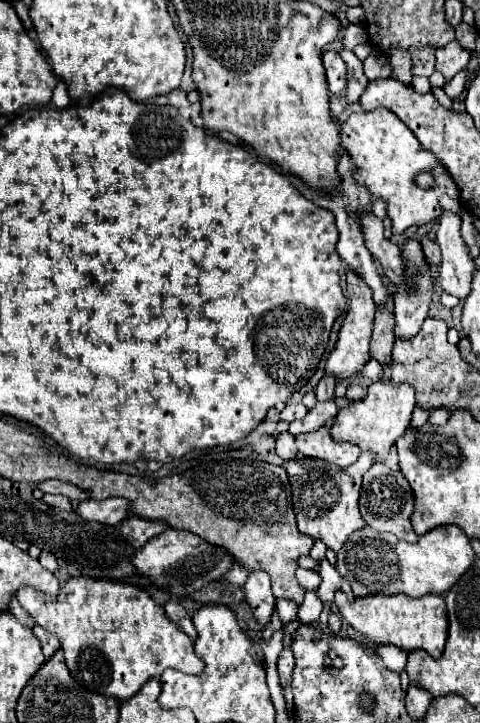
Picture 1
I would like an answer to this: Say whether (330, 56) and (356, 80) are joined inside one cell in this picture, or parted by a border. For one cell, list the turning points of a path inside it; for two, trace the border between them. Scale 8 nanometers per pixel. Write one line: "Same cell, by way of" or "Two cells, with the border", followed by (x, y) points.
Two cells, with the border (339, 52), (346, 66), (347, 85), (346, 90), (344, 91), (343, 98)

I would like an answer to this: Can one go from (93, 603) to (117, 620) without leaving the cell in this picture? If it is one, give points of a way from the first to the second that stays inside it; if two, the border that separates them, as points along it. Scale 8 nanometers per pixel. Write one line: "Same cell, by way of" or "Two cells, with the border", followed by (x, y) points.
Same cell, by way of (107, 608)

